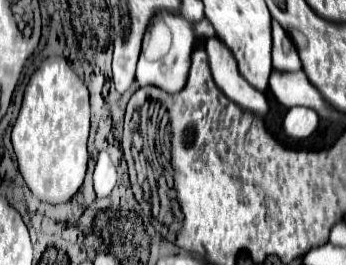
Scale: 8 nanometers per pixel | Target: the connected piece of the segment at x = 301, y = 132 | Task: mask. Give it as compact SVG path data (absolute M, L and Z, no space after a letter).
M290 108L284 116L284 134L294 140L306 140L318 128L318 114L310 108Z

